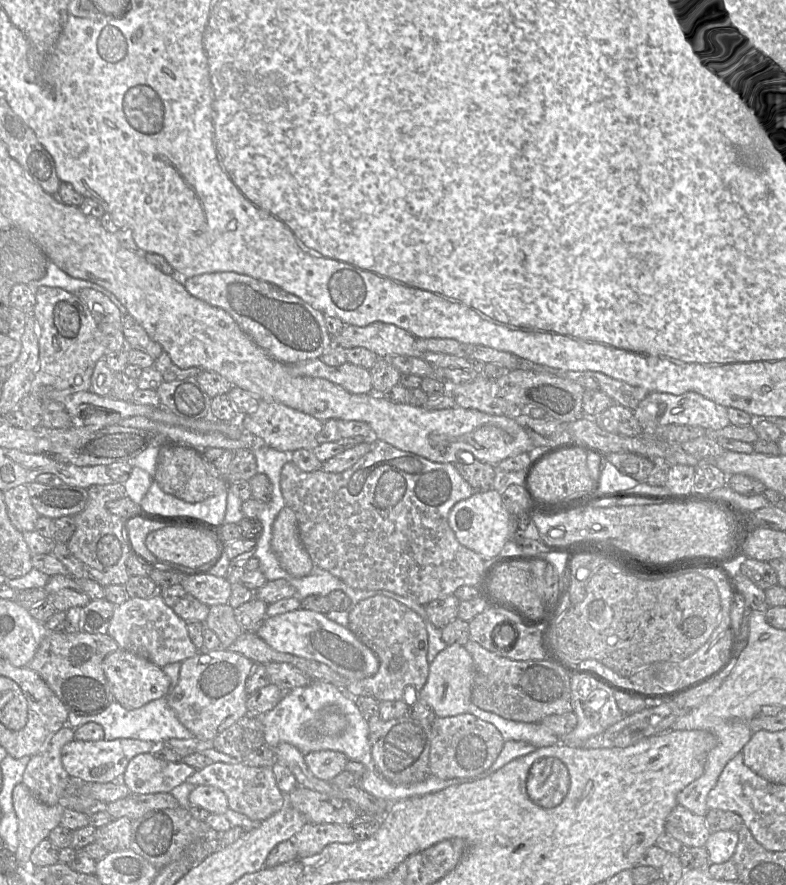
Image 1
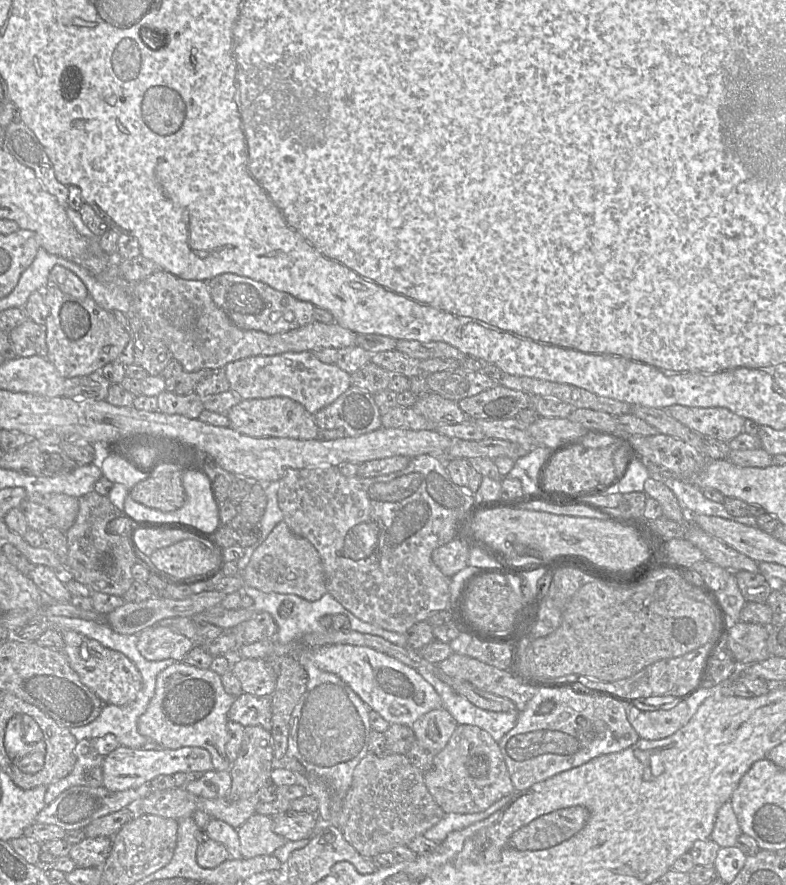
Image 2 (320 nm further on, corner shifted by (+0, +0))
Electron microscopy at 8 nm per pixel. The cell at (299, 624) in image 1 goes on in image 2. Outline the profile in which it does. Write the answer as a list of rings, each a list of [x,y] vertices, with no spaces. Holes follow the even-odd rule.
[[[350,644],[325,645],[312,648],[312,661],[319,669],[340,677],[369,709],[378,712],[390,724],[403,724],[412,727],[414,722],[424,714],[443,707],[442,698],[416,669],[373,648]]]

